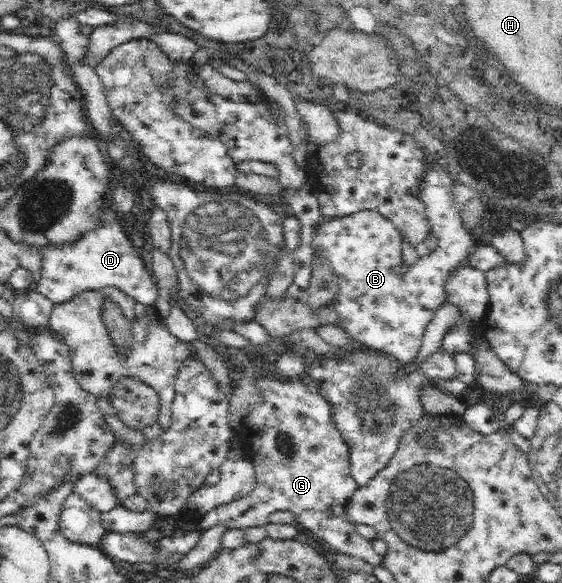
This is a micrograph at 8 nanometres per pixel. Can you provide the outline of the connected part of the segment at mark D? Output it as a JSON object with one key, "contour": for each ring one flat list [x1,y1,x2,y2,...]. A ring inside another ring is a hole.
{"contour":[[112,203,108,204,108,212,103,217,103,225,99,226,95,232,88,233,83,240,75,242,74,245,64,245,60,248,48,248,41,250,43,254,41,279,37,282,36,291,44,298,53,302,54,305,66,302,68,299,76,296,78,292,84,290,96,290,96,288,104,286,118,286,120,290,132,295,141,305,154,305,154,301,158,296,158,284,151,267,148,267,139,249,132,245,132,242,126,237,122,231,118,219,120,213,116,211]]}

